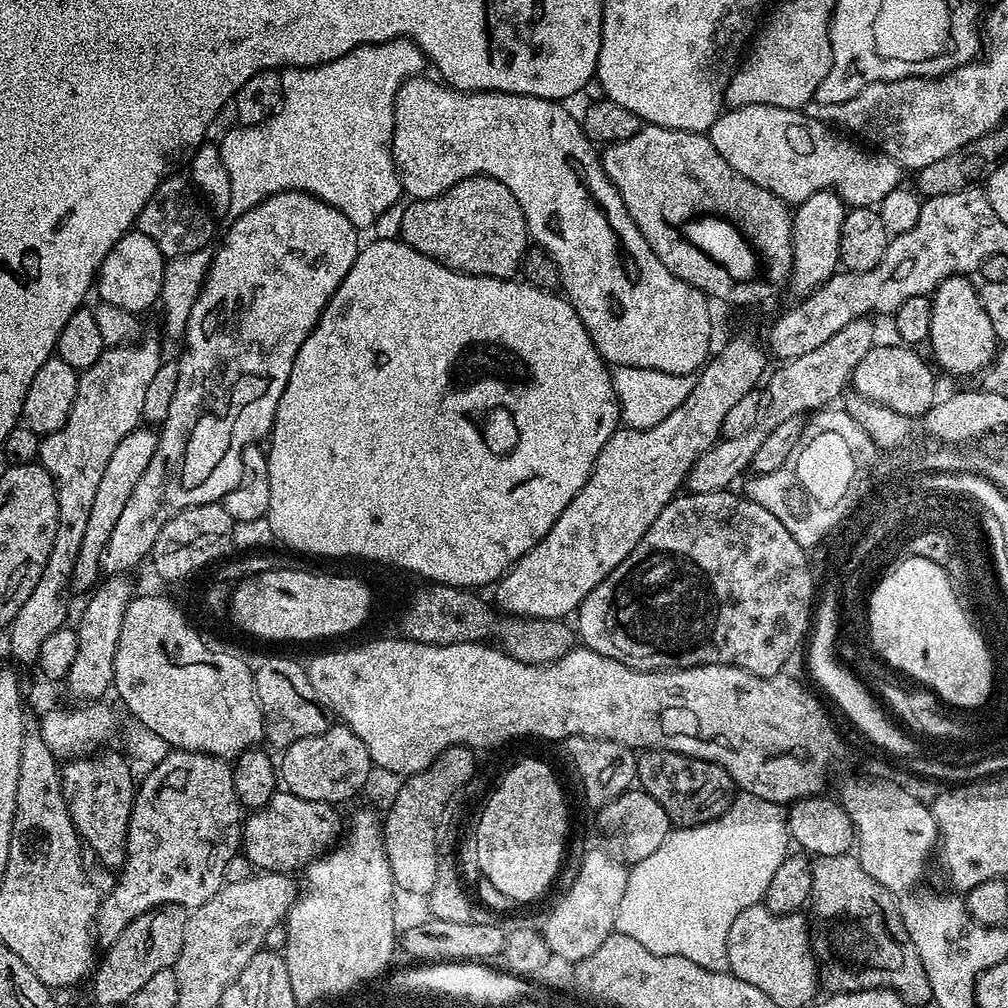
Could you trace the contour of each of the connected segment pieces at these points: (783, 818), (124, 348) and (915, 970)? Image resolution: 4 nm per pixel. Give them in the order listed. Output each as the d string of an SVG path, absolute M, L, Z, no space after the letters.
M737 795L731 806L721 816L693 828L676 828L669 832L662 842L662 846L658 846L658 850L654 850L654 854L642 858L628 868L626 894L622 894L622 902L618 906L615 931L634 938L634 942L642 942L642 946L646 946L646 950L659 956L690 958L690 962L698 962L698 966L702 966L706 970L726 972L728 971L728 935L730 934L730 926L734 926L734 918L738 918L738 914L742 914L742 910L746 910L751 904L759 904L763 901L766 890L770 886L770 878L774 878L778 866L782 866L782 862L789 855L790 837L788 834L788 813L785 805L766 802L766 798L758 798L757 796Z
M158 341L136 343L105 347L98 362L79 373L78 394L74 396L74 406L70 406L70 418L66 418L62 430L54 430L54 434L40 441L38 460L52 475L60 513L58 530L54 534L54 550L50 550L46 570L42 570L38 586L34 586L30 598L26 598L26 606L18 610L7 629L8 648L17 665L35 665L40 659L42 642L46 642L54 630L65 627L68 604L64 601L64 591L72 584L72 571L82 538L86 535L86 522L90 519L90 506L94 506L94 494L98 494L98 482L118 442L122 442L122 438L135 428L141 427L142 402L150 381L154 374L158 374L162 357Z
M855 855L822 856L812 864L811 908L814 955L819 961L818 980L823 987L825 984L833 993L889 988L910 1006L926 1000L930 978L922 970L922 958L918 958L910 934L906 934L896 900L886 886L874 882L862 870Z

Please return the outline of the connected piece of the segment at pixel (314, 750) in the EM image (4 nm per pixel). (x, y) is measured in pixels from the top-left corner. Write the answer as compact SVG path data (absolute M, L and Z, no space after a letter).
M336 722L322 734L314 734L314 738L298 738L289 748L283 749L278 760L278 780L290 794L298 798L306 798L310 802L326 802L340 806L343 800L352 800L368 784L368 779L374 773L374 765L370 758L370 750L366 750L366 742L354 734L347 726Z

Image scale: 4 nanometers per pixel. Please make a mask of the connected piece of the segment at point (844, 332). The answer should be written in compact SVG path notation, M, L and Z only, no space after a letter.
M871 319L855 320L850 326L842 326L838 334L826 338L818 350L810 350L810 354L802 354L793 360L785 360L779 366L776 373L769 375L766 380L768 384L768 396L766 392L766 411L754 426L754 430L746 430L739 438L719 439L716 445L706 454L694 462L692 469L686 477L686 488L689 492L698 494L710 494L711 492L723 492L731 489L732 484L745 471L751 469L752 459L766 439L766 434L778 426L778 422L786 422L786 418L812 414L819 409L827 409L833 402L839 401L849 387L854 370L862 358L877 343L878 337L872 329Z

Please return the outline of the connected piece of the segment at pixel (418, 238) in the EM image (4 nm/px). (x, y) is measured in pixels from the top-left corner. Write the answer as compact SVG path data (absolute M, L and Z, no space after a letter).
M471 176L434 198L412 200L409 205L400 216L398 236L414 250L426 254L426 258L434 258L439 264L455 272L499 280L515 277L521 271L530 248L528 223L522 214L522 206L518 206L518 198L514 198L514 194L510 194L510 190L506 190L500 180L492 176Z

